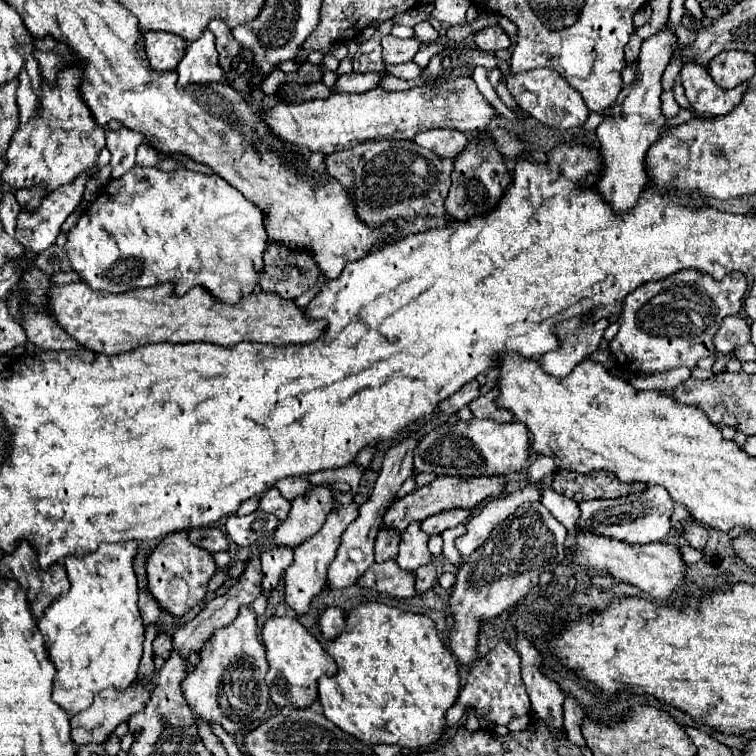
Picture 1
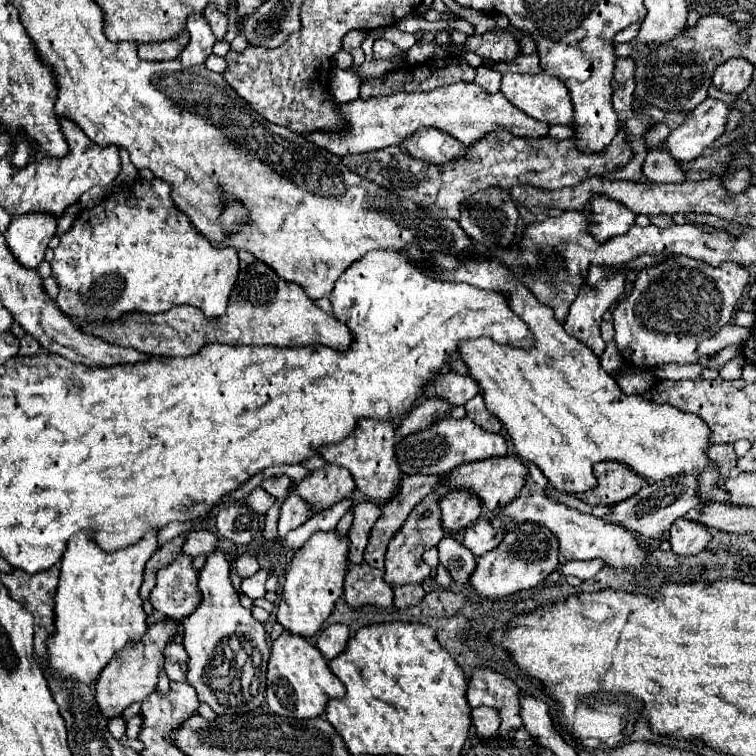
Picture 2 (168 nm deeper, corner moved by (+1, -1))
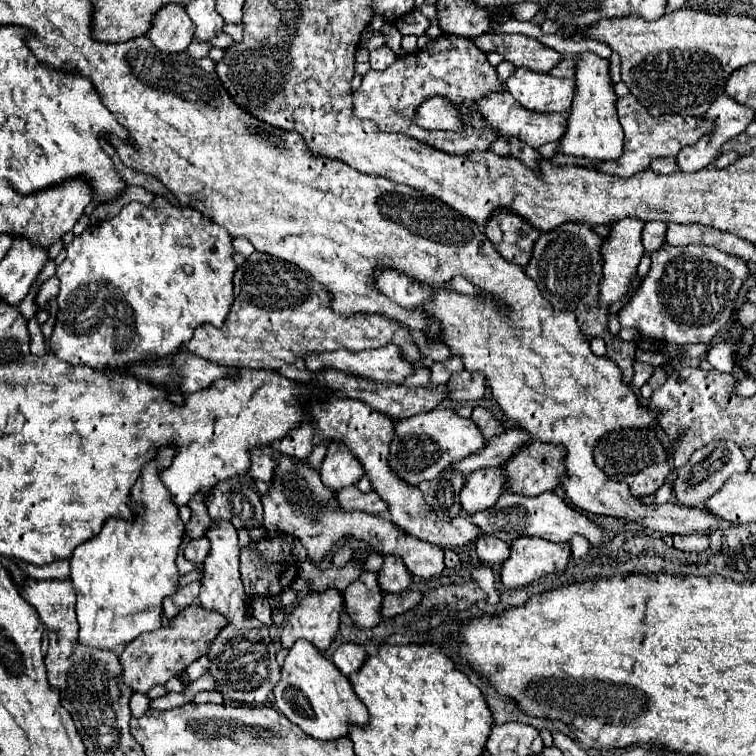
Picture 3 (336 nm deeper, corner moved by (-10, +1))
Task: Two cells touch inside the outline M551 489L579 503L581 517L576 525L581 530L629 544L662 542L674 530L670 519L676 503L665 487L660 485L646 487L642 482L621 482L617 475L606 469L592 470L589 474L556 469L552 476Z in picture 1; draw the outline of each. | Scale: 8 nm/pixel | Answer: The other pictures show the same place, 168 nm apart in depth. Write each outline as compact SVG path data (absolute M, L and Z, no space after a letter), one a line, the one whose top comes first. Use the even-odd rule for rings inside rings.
M556 469L552 476L551 489L577 503L592 499L612 499L636 494L646 488L642 482L621 482L617 475L606 469L578 474Z
M653 485L643 491L629 496L612 499L592 499L579 503L581 517L576 525L581 530L594 532L600 536L614 538L629 544L647 544L662 542L672 533L674 526L671 516L675 511L676 503L665 487Z

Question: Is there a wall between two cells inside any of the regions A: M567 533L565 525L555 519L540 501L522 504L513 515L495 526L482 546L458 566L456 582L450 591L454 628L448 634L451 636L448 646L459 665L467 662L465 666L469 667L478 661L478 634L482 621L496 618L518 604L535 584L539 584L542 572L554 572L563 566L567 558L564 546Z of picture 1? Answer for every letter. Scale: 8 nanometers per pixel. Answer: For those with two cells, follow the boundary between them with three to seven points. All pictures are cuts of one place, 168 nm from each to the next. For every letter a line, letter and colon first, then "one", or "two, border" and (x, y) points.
A: one

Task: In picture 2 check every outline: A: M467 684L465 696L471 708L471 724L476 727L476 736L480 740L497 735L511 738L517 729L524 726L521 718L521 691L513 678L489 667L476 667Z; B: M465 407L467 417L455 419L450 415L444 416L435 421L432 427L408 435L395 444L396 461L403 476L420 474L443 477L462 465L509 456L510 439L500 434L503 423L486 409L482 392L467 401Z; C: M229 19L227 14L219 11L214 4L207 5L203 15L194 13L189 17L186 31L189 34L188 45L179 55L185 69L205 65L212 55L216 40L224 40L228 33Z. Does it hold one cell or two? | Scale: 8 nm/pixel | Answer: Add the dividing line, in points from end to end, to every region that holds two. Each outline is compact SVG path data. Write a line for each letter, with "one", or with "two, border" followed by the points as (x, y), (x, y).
A: two, border (471, 710), (477, 706), (493, 708), (500, 719), (497, 730), (498, 734)
B: two, border (467, 417), (486, 430), (499, 433)
C: two, border (203, 15), (212, 34), (217, 39)

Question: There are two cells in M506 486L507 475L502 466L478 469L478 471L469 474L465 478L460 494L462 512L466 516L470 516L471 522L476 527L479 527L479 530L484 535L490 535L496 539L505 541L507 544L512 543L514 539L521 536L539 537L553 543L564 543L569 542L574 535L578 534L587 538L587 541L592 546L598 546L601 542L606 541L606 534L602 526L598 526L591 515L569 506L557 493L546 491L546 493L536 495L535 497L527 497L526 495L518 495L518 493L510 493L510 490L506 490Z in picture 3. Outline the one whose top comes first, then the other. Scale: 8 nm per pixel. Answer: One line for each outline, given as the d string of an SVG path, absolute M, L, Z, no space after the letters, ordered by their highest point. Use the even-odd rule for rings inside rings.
M502 466L478 469L469 474L460 494L462 512L470 516L492 507L506 491L506 486L507 475Z
M504 491L492 507L477 511L470 515L471 522L479 527L484 535L490 535L510 544L521 536L539 537L553 543L569 542L574 535L583 535L592 546L606 541L602 526L598 526L591 515L569 506L557 493L546 491L535 497Z

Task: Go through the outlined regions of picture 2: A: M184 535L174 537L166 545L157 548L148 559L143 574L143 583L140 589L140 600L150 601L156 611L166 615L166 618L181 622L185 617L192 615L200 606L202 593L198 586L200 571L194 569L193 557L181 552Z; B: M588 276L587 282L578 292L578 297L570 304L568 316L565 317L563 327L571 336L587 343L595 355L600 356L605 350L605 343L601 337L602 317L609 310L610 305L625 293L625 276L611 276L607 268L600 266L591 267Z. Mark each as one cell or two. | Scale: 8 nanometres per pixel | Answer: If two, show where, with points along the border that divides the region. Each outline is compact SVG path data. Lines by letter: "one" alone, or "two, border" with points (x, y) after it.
A: two, border (181, 552), (155, 573), (156, 580), (149, 594), (149, 600)
B: one

